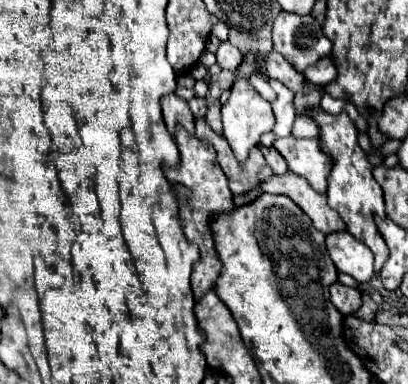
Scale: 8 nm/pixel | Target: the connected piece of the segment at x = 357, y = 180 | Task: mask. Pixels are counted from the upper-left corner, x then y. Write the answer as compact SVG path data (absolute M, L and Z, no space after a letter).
M311 109L309 117L319 125L321 135L319 141L323 145L323 151L327 151L327 155L331 155L335 159L335 167L329 173L329 207L335 209L343 223L347 233L351 233L355 239L361 239L367 247L371 247L373 255L375 255L375 273L381 271L383 263L387 261L387 247L381 239L381 249L375 249L375 245L379 243L379 231L377 225L373 221L375 215L385 217L385 207L383 207L383 191L381 185L375 181L373 177L373 167L367 161L365 151L359 147L357 143L357 129L351 123L351 119L347 117L347 113L341 113L339 117L333 117L321 109Z

